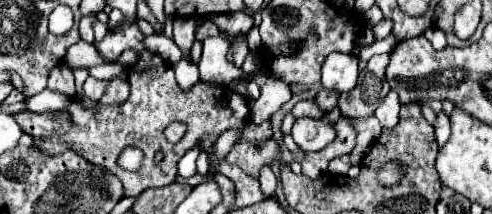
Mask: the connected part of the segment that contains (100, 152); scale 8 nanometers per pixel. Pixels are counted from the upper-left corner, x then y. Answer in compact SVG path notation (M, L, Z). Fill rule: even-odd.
M132 23L126 29L120 31L110 31L98 45L96 49L102 53L104 59L114 61L124 49L136 49L138 51L138 61L130 67L130 97L126 99L126 103L122 105L102 105L96 109L84 109L80 99L76 99L66 111L70 113L74 127L72 131L68 131L62 137L46 137L44 143L38 143L38 147L48 153L48 155L58 155L62 151L66 151L66 147L72 147L74 151L78 151L80 155L84 155L88 161L106 167L112 175L120 177L126 189L126 197L132 195L140 195L144 189L148 187L160 187L164 185L164 171L176 171L176 163L180 161L180 157L192 149L198 139L204 139L202 149L208 151L212 155L212 145L216 141L216 137L230 127L242 129L244 135L242 139L252 141L252 143L260 143L264 139L268 139L272 135L272 127L270 123L260 123L254 125L248 113L248 105L244 101L244 97L240 97L238 93L234 93L228 87L220 87L220 85L208 85L198 81L196 85L192 85L192 89L186 93L174 79L174 71L170 67L170 63L166 63L158 53L152 53L148 49L144 49L142 45L142 33L140 29ZM172 119L184 121L188 123L188 131L184 133L184 137L178 143L170 143L164 135L164 129L172 123ZM126 145L136 145L144 151L144 163L140 167L140 171L136 173L128 173L122 171L116 165L116 159L122 151L122 147ZM156 151L164 153L164 159L160 165L152 163L152 155Z

